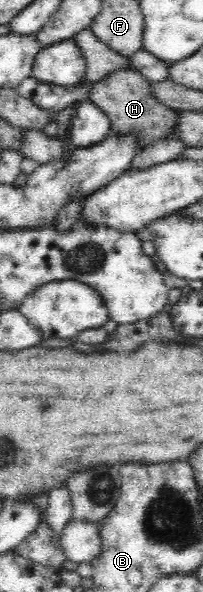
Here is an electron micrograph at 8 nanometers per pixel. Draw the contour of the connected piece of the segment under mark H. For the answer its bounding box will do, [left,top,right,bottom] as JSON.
[90,70,180,149]

